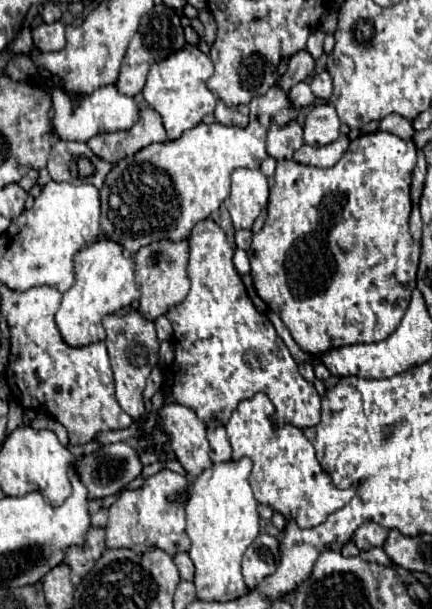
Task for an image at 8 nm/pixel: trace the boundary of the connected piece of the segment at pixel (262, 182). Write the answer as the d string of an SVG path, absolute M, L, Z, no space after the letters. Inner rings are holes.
M237 169L231 177L229 213L235 229L251 229L269 199L269 181L261 169Z

